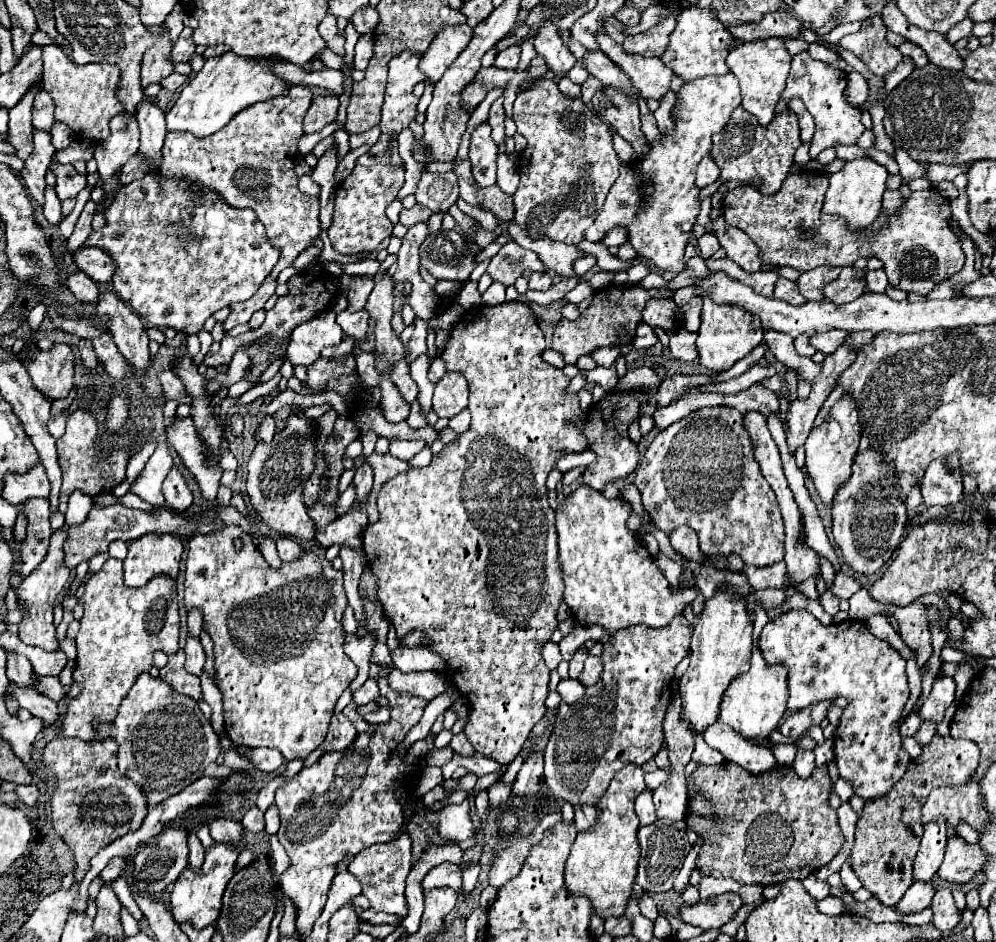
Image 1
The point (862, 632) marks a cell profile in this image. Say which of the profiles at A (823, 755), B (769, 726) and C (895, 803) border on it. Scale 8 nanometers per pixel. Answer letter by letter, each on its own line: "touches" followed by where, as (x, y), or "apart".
A: touches (833, 749)
B: touches (774, 665)
C: touches (892, 785)

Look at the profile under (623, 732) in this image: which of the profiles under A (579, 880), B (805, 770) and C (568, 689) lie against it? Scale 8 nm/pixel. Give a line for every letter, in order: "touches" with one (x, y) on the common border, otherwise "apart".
A: touches (612, 779)
B: apart
C: touches (577, 700)

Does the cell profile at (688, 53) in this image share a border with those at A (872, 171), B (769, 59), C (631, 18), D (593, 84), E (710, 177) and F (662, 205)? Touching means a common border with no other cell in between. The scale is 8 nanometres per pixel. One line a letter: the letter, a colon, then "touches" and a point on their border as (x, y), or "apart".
A: apart
B: touches (727, 54)
C: apart
D: apart
E: apart
F: touches (707, 76)

